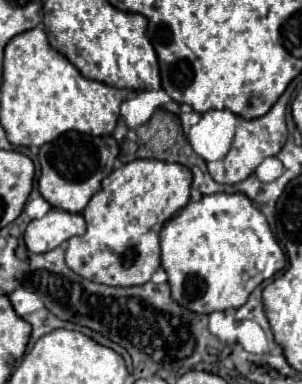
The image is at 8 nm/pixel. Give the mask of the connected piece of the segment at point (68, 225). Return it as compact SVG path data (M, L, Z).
M49 210L47 216L31 220L25 230L25 246L33 254L55 250L71 236L85 234L85 220L81 214L69 214L61 210Z

